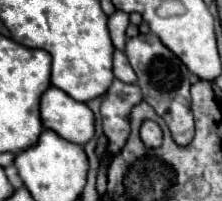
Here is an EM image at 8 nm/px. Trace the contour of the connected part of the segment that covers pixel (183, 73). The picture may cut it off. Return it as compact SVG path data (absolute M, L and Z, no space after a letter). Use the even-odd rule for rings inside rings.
M153 33L127 39L125 55L127 55L133 71L137 73L137 85L143 91L143 99L155 109L157 115L163 117L163 121L167 123L167 127L173 135L173 141L179 147L187 147L195 135L191 97L189 97L189 87L191 87L189 69Z

